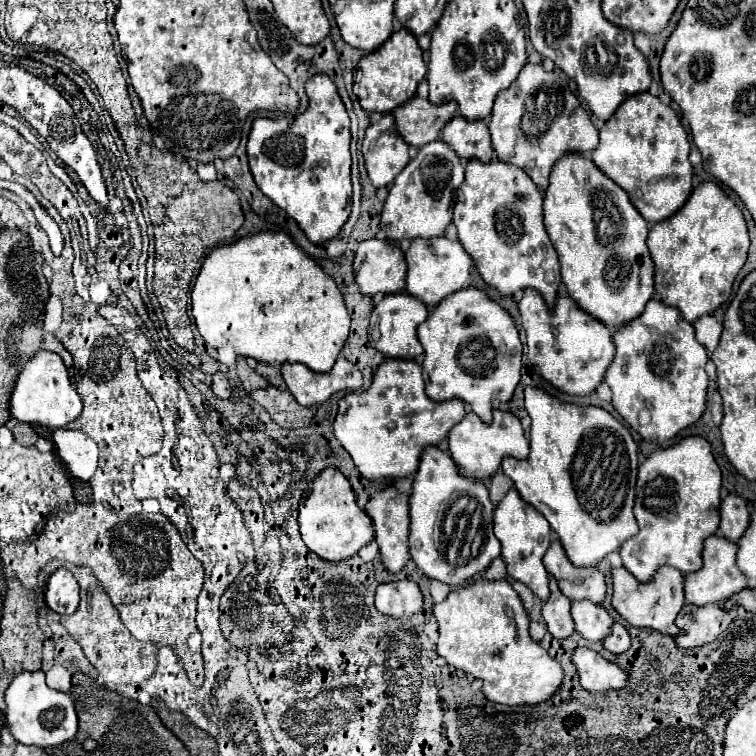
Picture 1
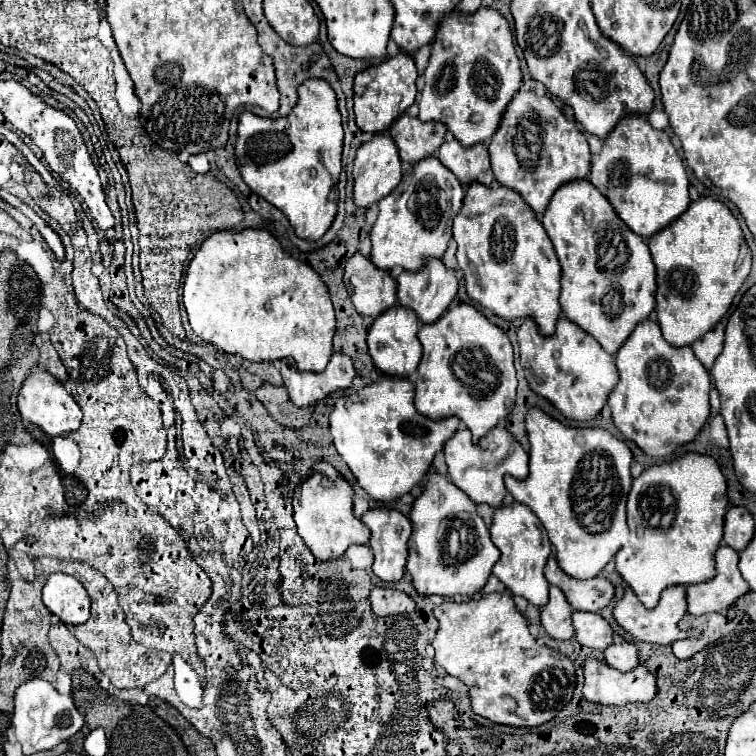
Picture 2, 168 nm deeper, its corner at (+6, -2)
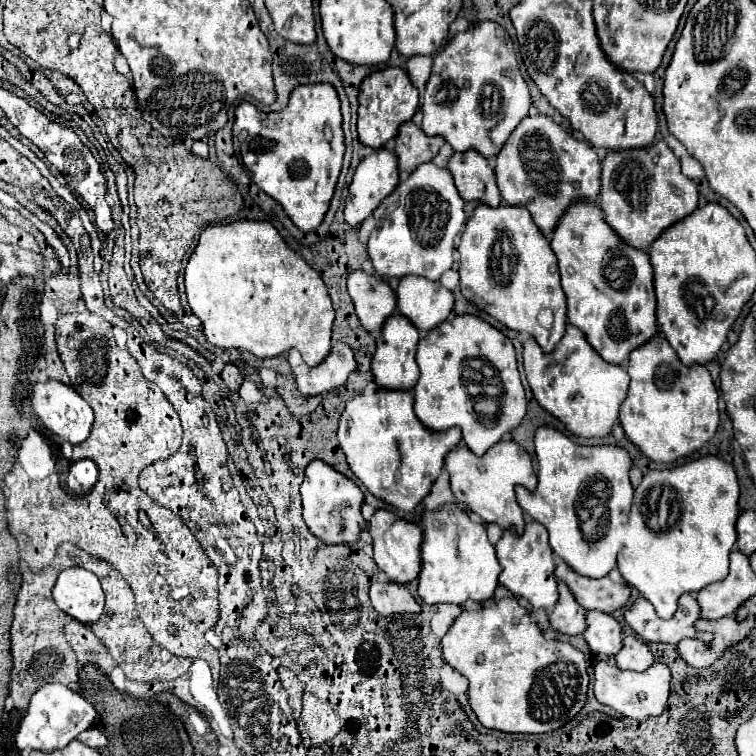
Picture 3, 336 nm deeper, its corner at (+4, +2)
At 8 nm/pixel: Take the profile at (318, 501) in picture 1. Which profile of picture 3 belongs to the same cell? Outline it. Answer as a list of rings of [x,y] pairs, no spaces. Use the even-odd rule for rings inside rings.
[[[312,460],[306,466],[306,478],[302,482],[302,506],[304,506],[304,522],[312,528],[312,534],[318,536],[326,544],[354,544],[360,532],[366,528],[366,522],[360,514],[360,506],[364,502],[362,490],[344,474],[332,470],[322,460]]]

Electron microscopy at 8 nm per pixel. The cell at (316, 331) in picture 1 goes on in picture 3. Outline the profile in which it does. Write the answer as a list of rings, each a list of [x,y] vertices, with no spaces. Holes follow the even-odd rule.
[[[236,220],[232,224],[218,224],[218,226],[208,226],[198,240],[198,246],[194,250],[194,254],[190,256],[188,264],[186,264],[186,294],[188,294],[188,304],[192,308],[192,312],[202,320],[202,328],[206,334],[206,340],[214,346],[220,348],[236,348],[236,350],[246,350],[252,352],[258,358],[274,358],[280,356],[284,352],[288,352],[290,348],[300,350],[304,362],[308,366],[318,366],[330,352],[330,332],[332,332],[332,322],[334,322],[334,308],[328,296],[328,290],[320,278],[320,274],[308,266],[304,262],[302,256],[298,256],[294,250],[288,248],[288,244],[282,240],[282,236],[278,234],[278,230],[274,228],[274,224],[270,222],[256,222],[256,220]]]

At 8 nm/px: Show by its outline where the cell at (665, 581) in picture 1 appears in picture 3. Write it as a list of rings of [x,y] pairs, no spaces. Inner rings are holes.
[[[684,594],[678,602],[678,610],[674,618],[662,620],[654,612],[654,606],[640,598],[626,610],[628,626],[642,636],[646,642],[664,642],[664,644],[678,644],[684,638],[698,638],[694,630],[694,622],[700,620],[700,606],[696,596]]]

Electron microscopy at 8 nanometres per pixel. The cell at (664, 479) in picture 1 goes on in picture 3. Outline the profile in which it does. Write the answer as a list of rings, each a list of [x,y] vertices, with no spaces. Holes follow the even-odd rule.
[[[704,456],[704,458],[698,458],[698,460],[690,460],[682,466],[676,466],[672,470],[652,470],[644,476],[642,484],[634,490],[634,502],[632,502],[632,510],[630,510],[630,524],[628,524],[628,540],[630,544],[624,546],[624,550],[620,550],[618,554],[618,570],[622,574],[622,578],[634,586],[656,610],[656,614],[664,620],[672,618],[676,608],[678,608],[678,598],[686,592],[700,592],[704,586],[712,584],[712,582],[718,582],[718,580],[724,580],[728,576],[728,566],[730,566],[730,560],[728,560],[728,554],[732,552],[732,546],[736,544],[736,520],[738,520],[738,496],[740,496],[740,486],[738,486],[738,478],[736,478],[736,472],[732,468],[732,464],[720,460],[720,458],[714,458],[714,456]]]

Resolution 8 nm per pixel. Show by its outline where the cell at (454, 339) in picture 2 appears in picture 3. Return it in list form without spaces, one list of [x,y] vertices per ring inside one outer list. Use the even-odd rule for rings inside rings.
[[[464,314],[442,322],[418,342],[420,380],[414,388],[414,412],[432,432],[458,426],[464,444],[482,456],[512,432],[526,414],[526,396],[512,342],[488,322]]]

